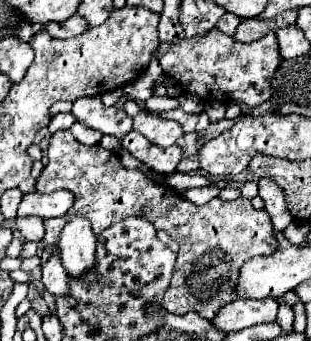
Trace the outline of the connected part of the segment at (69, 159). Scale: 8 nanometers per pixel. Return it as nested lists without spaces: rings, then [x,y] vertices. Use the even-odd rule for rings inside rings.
[[[57,131],[51,135],[49,163],[37,181],[37,193],[51,193],[59,189],[69,189],[75,197],[71,211],[63,217],[45,219],[43,243],[55,245],[59,233],[71,215],[87,215],[93,225],[93,233],[99,235],[109,225],[123,221],[125,217],[137,215],[145,217],[155,225],[155,229],[167,231],[179,243],[179,257],[175,263],[177,271],[163,297],[163,307],[169,313],[189,313],[195,311],[205,319],[213,319],[217,309],[225,303],[237,301],[233,285],[237,283],[237,273],[249,257],[269,255],[277,249],[277,239],[271,229],[269,215],[263,209],[255,209],[249,199],[239,197],[235,201],[211,199],[205,205],[193,205],[175,193],[171,187],[155,185],[137,169],[125,169],[115,151],[107,151],[101,145],[81,145],[71,131]]]

